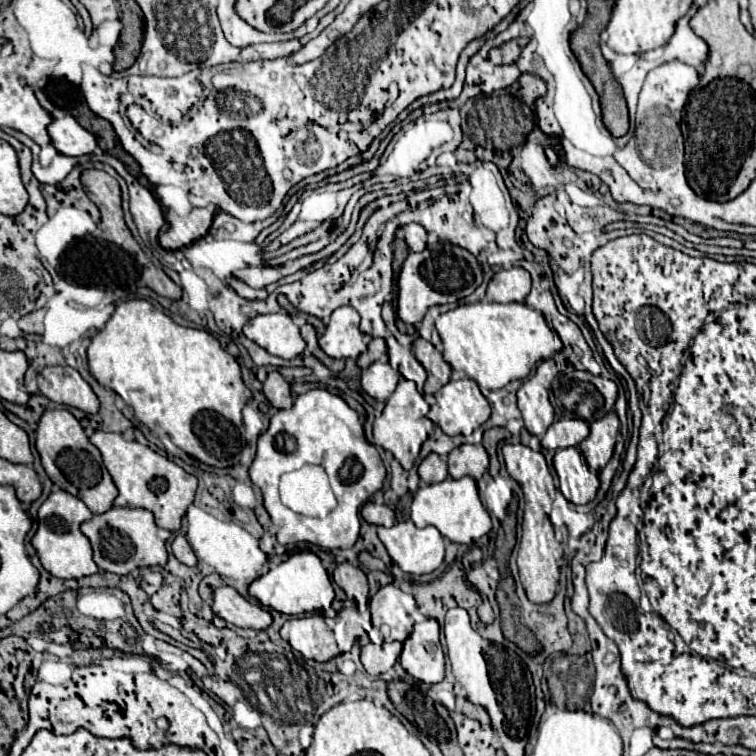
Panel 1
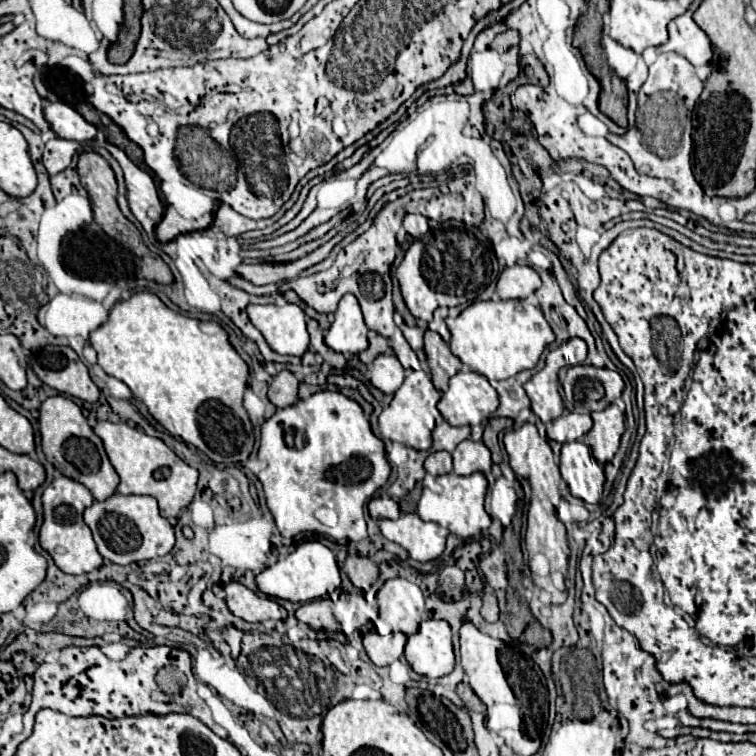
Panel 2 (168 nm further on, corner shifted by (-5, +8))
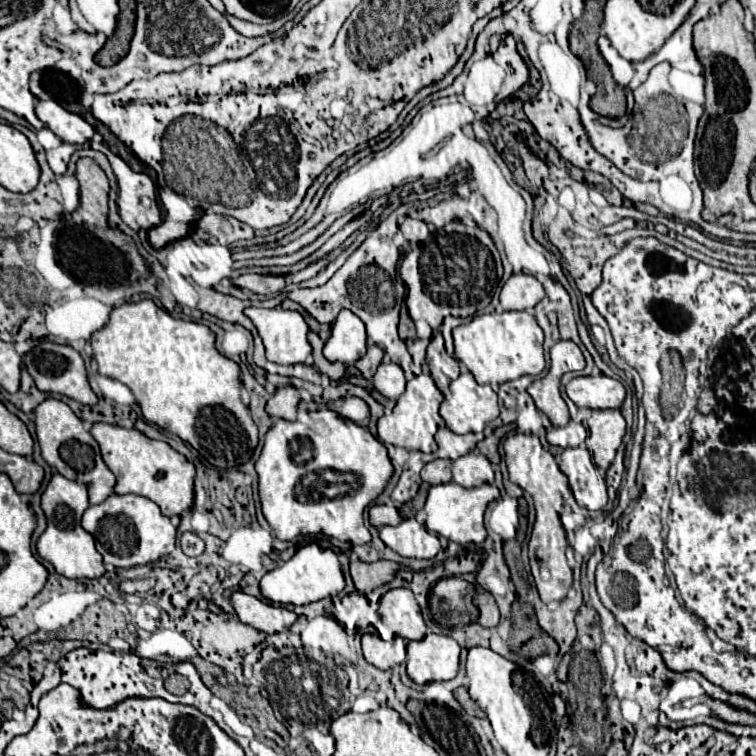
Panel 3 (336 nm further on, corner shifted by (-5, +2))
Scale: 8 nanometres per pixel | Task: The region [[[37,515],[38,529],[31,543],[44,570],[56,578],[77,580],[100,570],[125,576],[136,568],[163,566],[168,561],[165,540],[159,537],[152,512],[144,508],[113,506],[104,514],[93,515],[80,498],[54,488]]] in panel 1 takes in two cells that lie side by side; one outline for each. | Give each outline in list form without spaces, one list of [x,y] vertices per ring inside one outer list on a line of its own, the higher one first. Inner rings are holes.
[[[54,488],[38,510],[38,529],[31,543],[36,549],[44,570],[63,580],[82,578],[96,574],[100,569],[93,560],[93,550],[88,538],[81,532],[84,521],[90,520],[93,512],[88,506],[62,489]]]
[[[113,506],[104,514],[95,514],[81,525],[81,532],[88,538],[93,550],[93,560],[101,571],[125,576],[136,568],[163,566],[168,561],[165,540],[159,537],[159,529],[152,512],[144,508]]]

